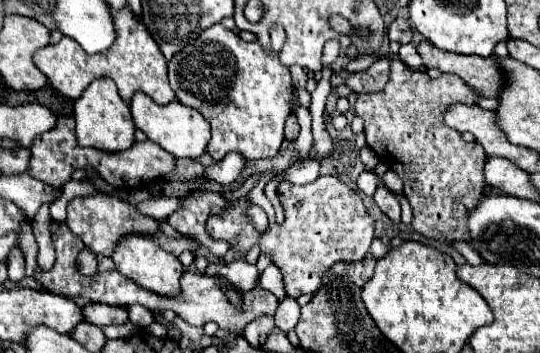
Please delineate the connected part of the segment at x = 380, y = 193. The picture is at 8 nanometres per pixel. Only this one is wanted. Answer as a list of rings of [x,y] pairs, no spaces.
[[[376,188],[372,200],[378,204],[378,208],[380,208],[392,222],[396,222],[396,224],[400,222],[400,202],[398,202],[398,198],[396,198],[390,190],[386,190],[386,188]]]

